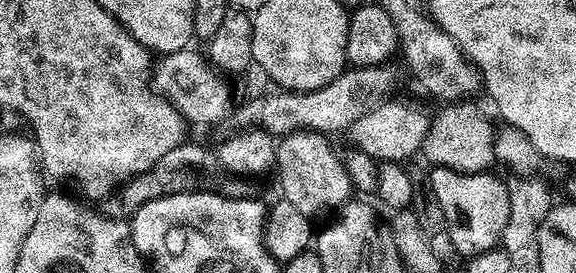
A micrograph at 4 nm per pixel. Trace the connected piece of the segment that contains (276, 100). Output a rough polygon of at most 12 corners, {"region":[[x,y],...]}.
{"region":[[394,65],[351,66],[319,91],[274,89],[239,128],[331,133],[393,92]]}

